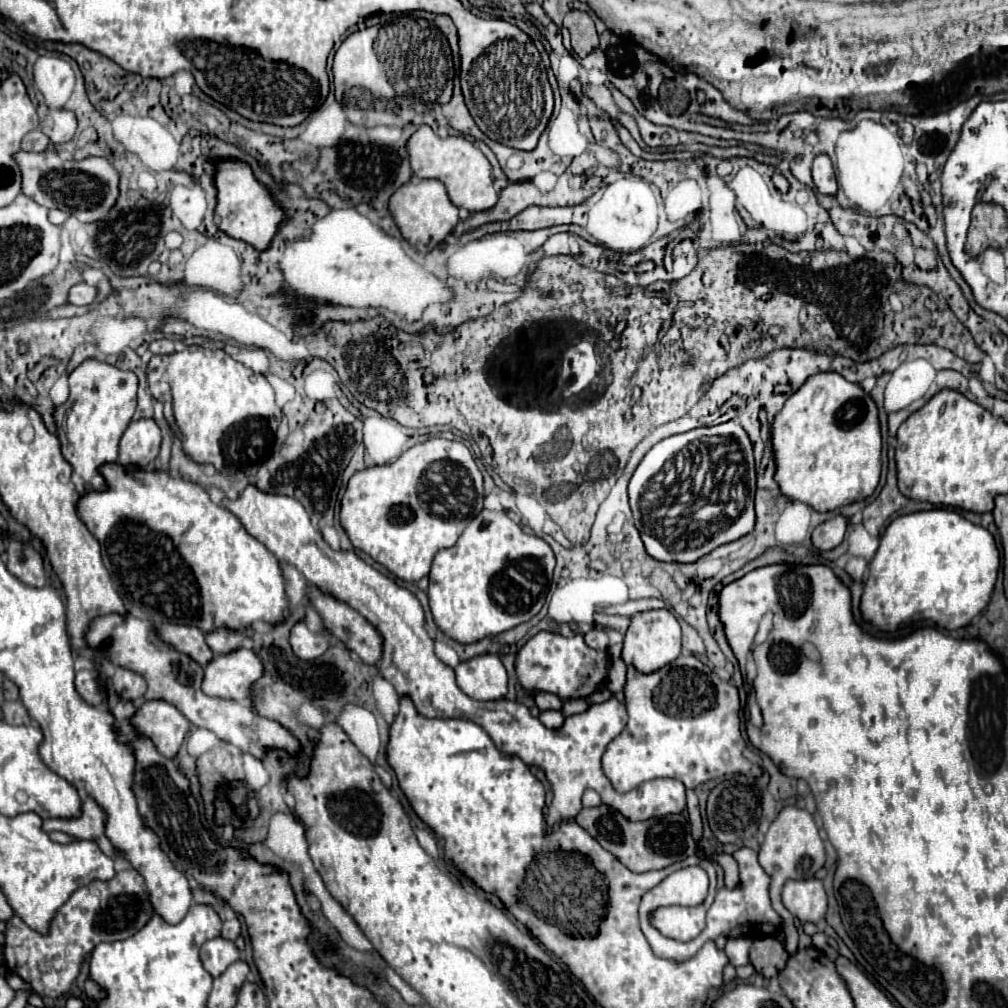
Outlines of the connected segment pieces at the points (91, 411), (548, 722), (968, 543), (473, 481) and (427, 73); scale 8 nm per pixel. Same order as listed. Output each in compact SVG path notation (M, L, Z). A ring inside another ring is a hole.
M87 358L69 374L69 398L65 404L55 406L53 418L61 440L61 452L73 466L71 480L77 490L83 489L82 482L95 490L105 488L99 466L117 460L119 438L135 412L135 396L137 376L131 370L119 370L107 362Z
M557 710L541 712L538 718L547 728L553 729L561 727L565 720L565 717Z
M927 510L905 514L893 520L881 536L879 550L871 560L869 576L865 580L861 612L865 620L887 632L893 632L899 626L911 622L929 622L944 630L957 630L967 626L987 608L997 582L999 566L1001 554L993 534L987 528L965 520L953 510Z
M433 438L415 444L391 464L355 472L341 500L341 526L357 550L363 550L375 562L383 564L393 576L405 582L417 582L429 574L435 554L443 548L451 548L467 524L483 510L483 498L483 474L469 448L459 440Z
M395 16L391 24L353 32L333 60L335 98L355 126L403 128L415 114L425 114L453 96L455 64L447 38L425 18Z

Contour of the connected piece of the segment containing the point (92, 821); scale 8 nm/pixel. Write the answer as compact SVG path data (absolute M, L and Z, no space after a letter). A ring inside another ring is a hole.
M87 798L83 802L79 818L71 818L71 820L51 818L51 820L43 820L43 830L45 832L59 830L59 832L65 832L65 834L69 834L69 836L73 836L77 840L79 838L81 840L93 840L109 858L117 860L117 858L121 858L121 852L105 836L105 822L107 822L105 810L93 798Z

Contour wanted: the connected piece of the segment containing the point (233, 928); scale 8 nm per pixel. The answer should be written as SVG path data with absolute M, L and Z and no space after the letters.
M233 918L233 920L225 920L225 924L223 924L223 932L221 932L221 936L223 936L225 940L235 940L235 938L239 936L239 932L241 932L241 924L239 924L237 918Z

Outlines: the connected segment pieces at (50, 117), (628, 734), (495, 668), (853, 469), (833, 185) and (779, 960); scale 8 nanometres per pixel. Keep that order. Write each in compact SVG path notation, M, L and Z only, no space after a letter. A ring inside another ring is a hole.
M47 110L39 124L41 132L49 136L53 144L69 142L77 128L77 118L71 110Z
M693 654L679 656L651 674L641 674L629 666L625 706L629 712L627 730L603 754L603 772L615 790L627 792L651 778L675 778L687 788L695 788L725 774L741 772L749 778L761 774L761 768L743 756L737 688L723 682Z
M483 654L459 662L455 678L459 688L475 700L499 700L507 694L507 672L497 654Z
M837 372L811 376L795 394L789 396L773 422L773 450L779 462L775 480L791 500L809 504L819 512L835 510L871 496L881 476L881 426L873 398Z
M819 154L813 160L811 166L813 182L821 194L835 194L837 192L837 180L835 180L835 168L831 164L831 158L827 154Z
M765 936L753 942L749 958L759 974L763 974L765 978L773 978L779 974L779 970L783 970L789 954L777 938Z

